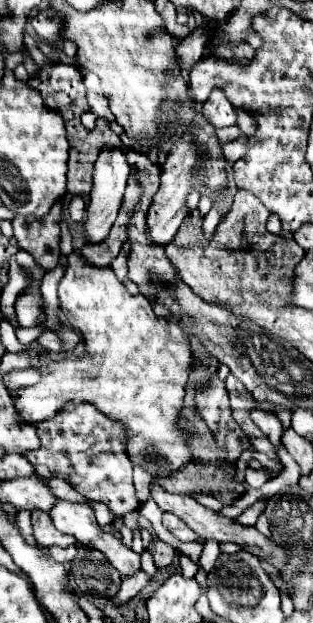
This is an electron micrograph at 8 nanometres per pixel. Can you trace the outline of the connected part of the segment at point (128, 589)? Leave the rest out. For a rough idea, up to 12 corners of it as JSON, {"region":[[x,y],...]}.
{"region":[[145,570],[123,578],[115,602],[127,602],[149,584]]}

